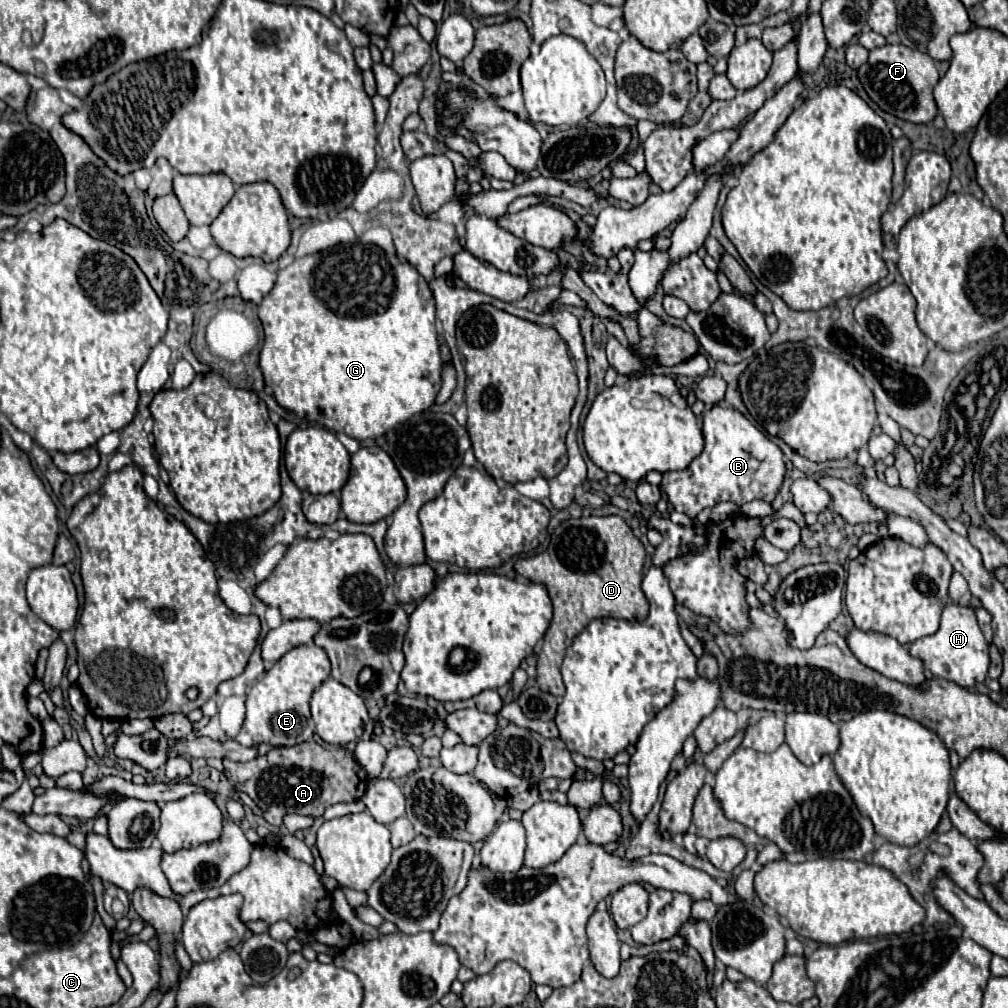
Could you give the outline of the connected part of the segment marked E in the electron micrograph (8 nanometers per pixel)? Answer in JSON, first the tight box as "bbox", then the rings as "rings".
{"bbox":[236,644,330,746],"rings":[[[304,644],[304,646],[296,646],[290,652],[286,652],[266,674],[264,678],[260,678],[246,694],[246,720],[242,730],[236,736],[236,742],[240,742],[242,746],[254,746],[254,744],[262,744],[262,742],[270,742],[274,746],[296,746],[306,742],[308,738],[312,738],[314,734],[314,722],[310,716],[310,696],[312,692],[330,676],[330,660],[326,656],[326,652],[314,644]]]}

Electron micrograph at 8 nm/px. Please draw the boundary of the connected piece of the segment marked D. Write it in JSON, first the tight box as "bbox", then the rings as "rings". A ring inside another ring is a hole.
{"bbox":[514,516,648,698],"rings":[[[620,516],[570,518],[558,526],[552,538],[558,540],[558,550],[548,548],[536,558],[522,558],[514,564],[514,570],[532,582],[544,584],[552,598],[554,618],[538,654],[536,682],[542,692],[562,698],[566,692],[560,676],[564,652],[594,618],[644,620],[648,616],[648,600],[640,590],[646,552]]]}

